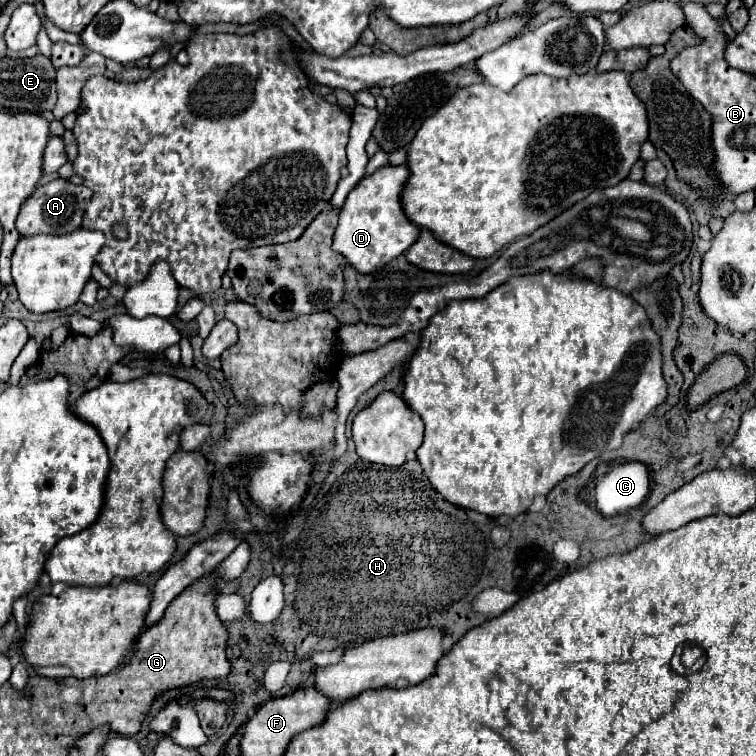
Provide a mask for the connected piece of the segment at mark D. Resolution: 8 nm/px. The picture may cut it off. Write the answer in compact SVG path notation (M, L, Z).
M384 166L376 170L372 176L362 178L352 192L348 194L340 214L338 228L334 234L332 248L340 252L346 262L356 268L360 274L376 272L402 252L406 252L412 242L418 238L420 228L414 226L400 204L400 190L408 178L406 166Z

